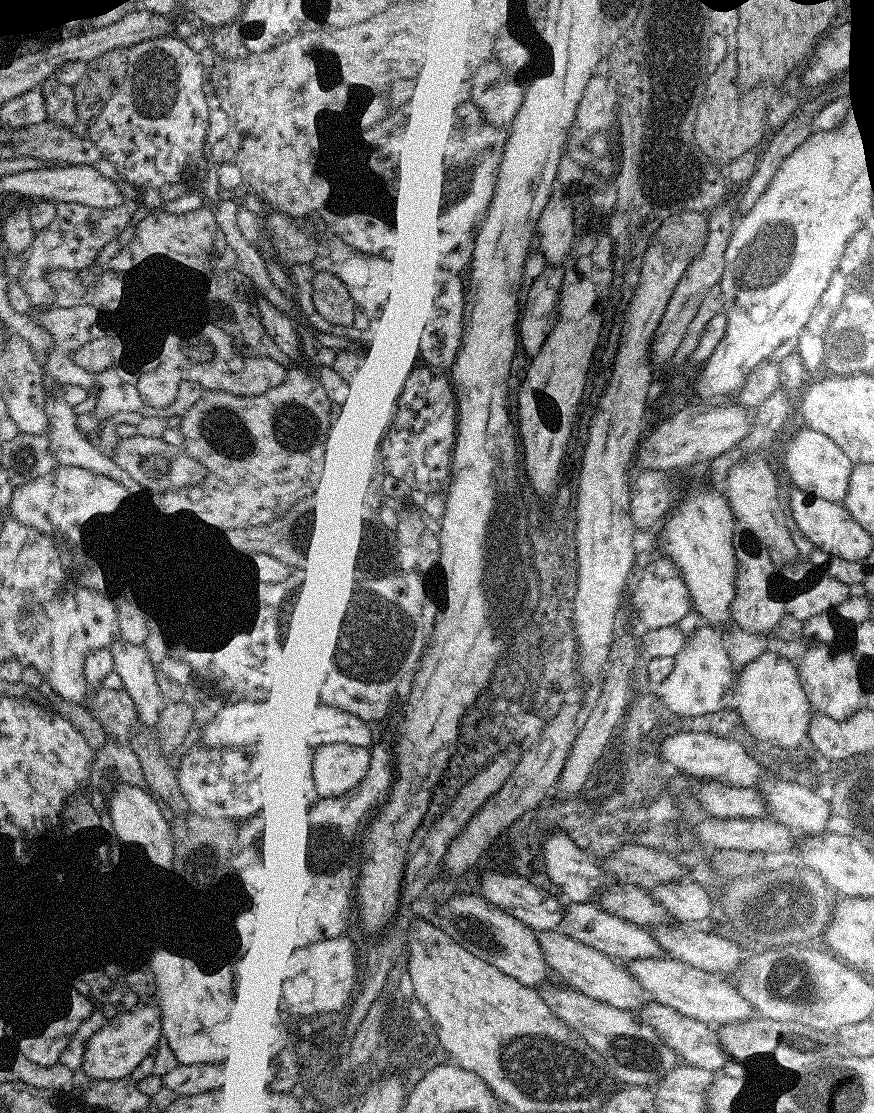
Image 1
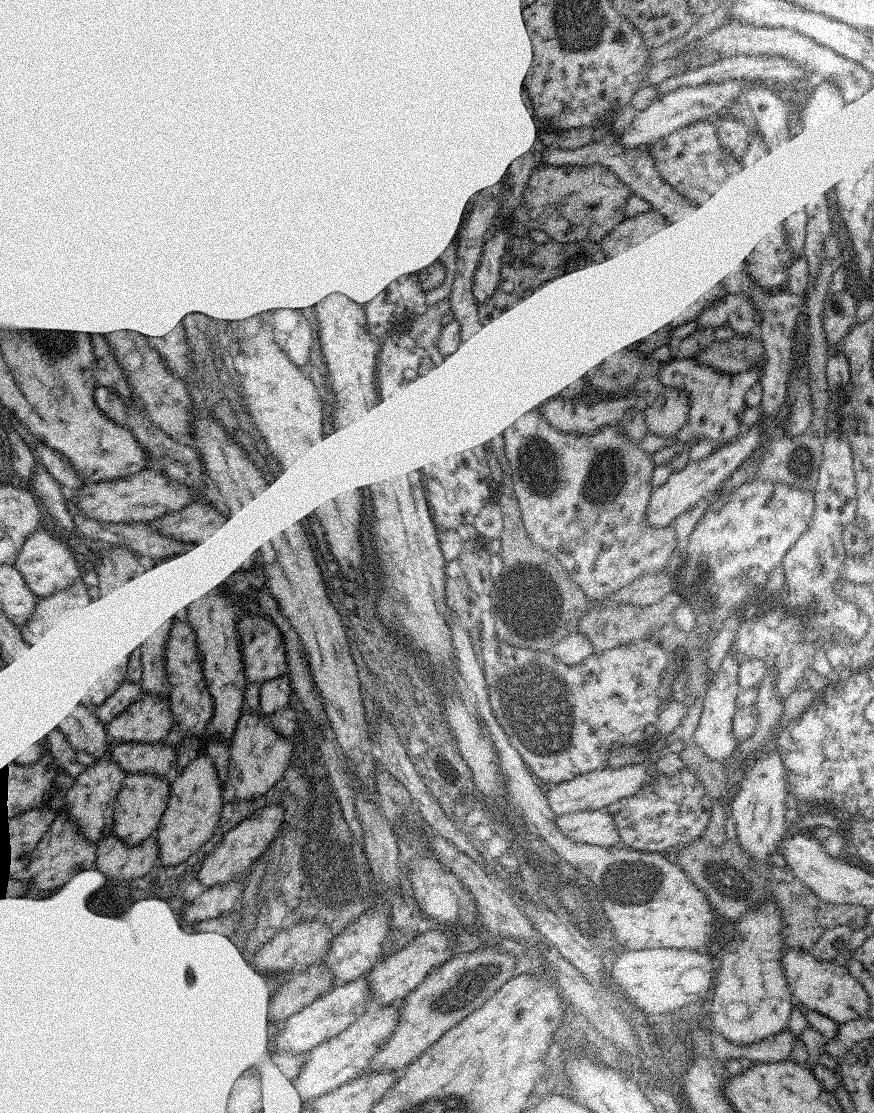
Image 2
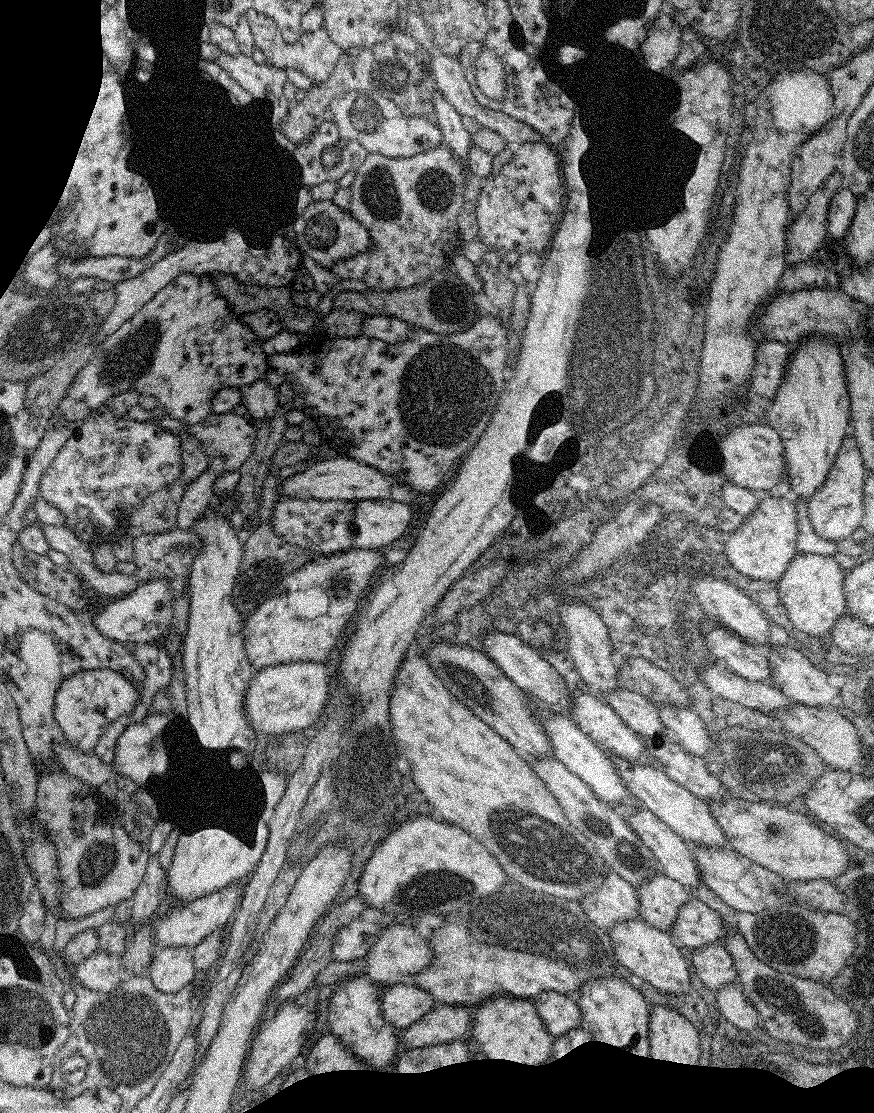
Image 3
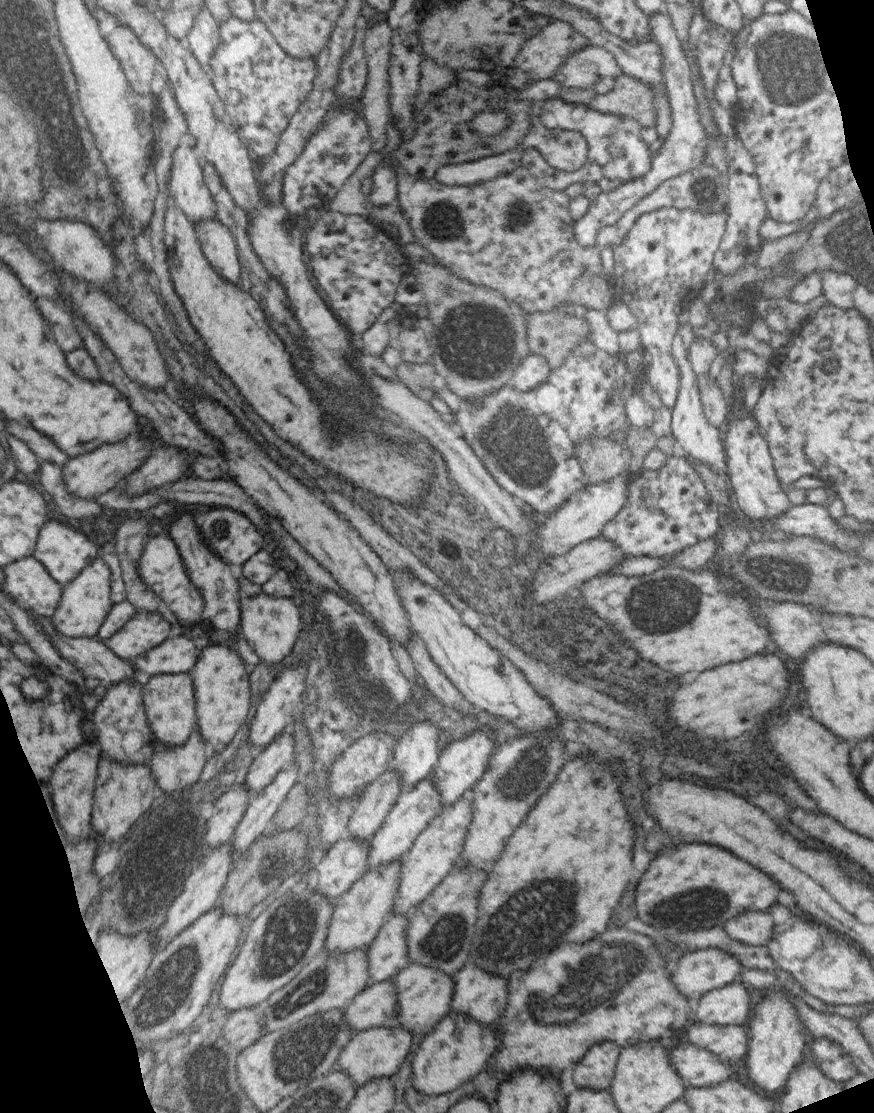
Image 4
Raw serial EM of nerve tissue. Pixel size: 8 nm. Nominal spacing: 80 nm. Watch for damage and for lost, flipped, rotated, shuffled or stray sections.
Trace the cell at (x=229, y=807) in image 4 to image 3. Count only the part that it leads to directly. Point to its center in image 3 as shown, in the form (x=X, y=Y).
(x=792, y=673)

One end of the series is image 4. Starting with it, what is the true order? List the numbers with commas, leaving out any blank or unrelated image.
4, 2, 1, 3

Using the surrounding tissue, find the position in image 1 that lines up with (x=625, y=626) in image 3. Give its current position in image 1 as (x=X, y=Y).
(x=587, y=819)

